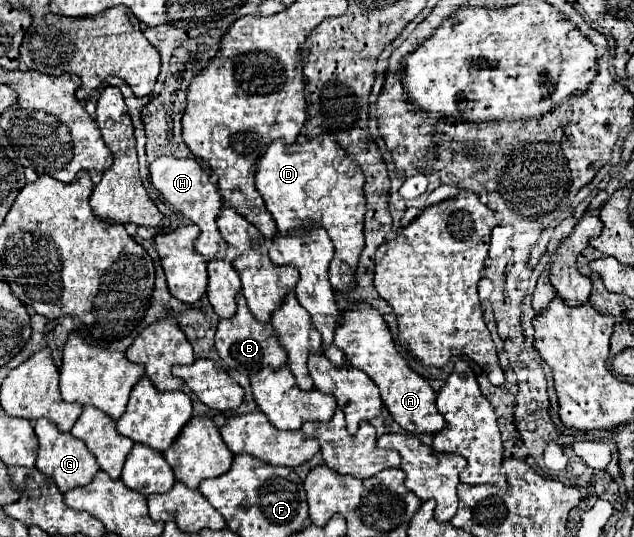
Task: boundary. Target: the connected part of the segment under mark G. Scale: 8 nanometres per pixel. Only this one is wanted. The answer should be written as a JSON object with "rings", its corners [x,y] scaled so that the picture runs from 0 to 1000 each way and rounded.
{"rings":[[[65,778],[65,786],[55,786],[55,808],[62,816],[62,845],[58,845],[55,872],[62,879],[68,879],[71,886],[84,890],[96,916],[106,916],[106,912],[115,912],[125,905],[137,905],[150,890],[156,864],[147,853],[147,845],[137,842],[134,827],[128,819],[115,816],[112,808],[96,808],[80,786],[71,786],[71,778]]]}

